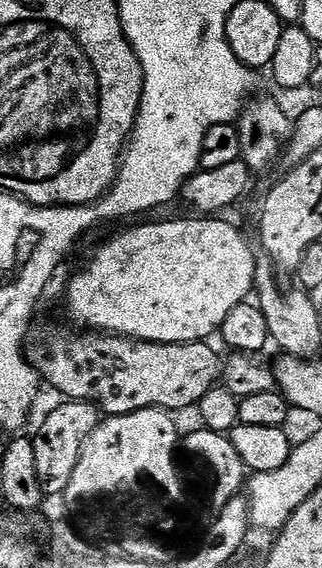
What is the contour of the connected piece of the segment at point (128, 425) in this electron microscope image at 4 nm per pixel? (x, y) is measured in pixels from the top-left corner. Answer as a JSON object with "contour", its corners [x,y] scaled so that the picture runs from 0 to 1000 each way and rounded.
{"contour":[[[422,722],[404,729],[354,729],[304,741],[304,746],[280,759],[264,780],[252,783],[252,801],[227,824],[227,835],[214,840],[208,857],[224,871],[289,868],[292,863],[326,863],[385,849],[413,836],[435,835],[441,827],[463,829],[478,840],[506,850],[525,850],[537,835],[556,827],[553,815],[537,813],[537,790],[556,785],[556,764],[550,771],[550,750],[537,745],[540,731],[519,722]]]}

